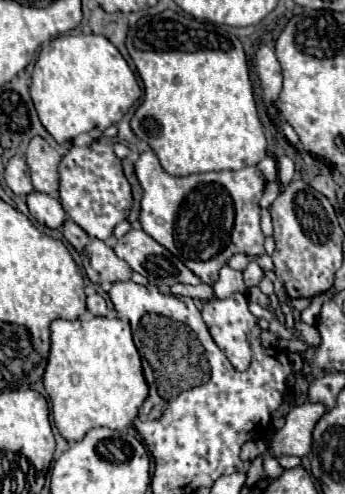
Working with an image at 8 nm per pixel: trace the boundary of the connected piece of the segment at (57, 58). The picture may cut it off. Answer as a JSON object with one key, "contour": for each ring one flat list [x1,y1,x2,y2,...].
{"contour":[[65,34,53,38,41,48,39,60,33,68,31,98,41,124,57,144,69,142,93,128,105,130,111,124,117,124,139,96,141,88,127,60,111,40,101,34]]}

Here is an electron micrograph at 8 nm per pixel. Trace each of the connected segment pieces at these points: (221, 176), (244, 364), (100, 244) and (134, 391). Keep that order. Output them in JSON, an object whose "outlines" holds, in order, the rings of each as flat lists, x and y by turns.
{"outlines":[[[147,150,135,162,135,174,143,188,141,216,143,230,175,254,205,284,215,284,219,270,235,254,265,254,261,232,259,200,265,190,265,176,257,166,239,172,207,172,185,178,169,176,153,150]],[[233,294,231,298,225,300,209,300,203,304,203,320,215,340,215,344,223,350,223,354,229,358,229,362,237,370,247,370,251,364,251,346,249,346,249,336,251,328,257,324,257,318,249,312,247,298,243,294]],[[93,238,85,248,83,248,83,268,89,276,91,282,103,284,103,282,121,282,131,278,131,268,127,262,115,256,113,248,107,246,103,240]],[[89,311,79,320,69,322,59,318,51,324,51,352,43,382,51,398,55,426,67,442,77,442,79,438,83,438,83,434,87,434,87,430,97,426,107,426,111,430,127,428,137,418,139,408,147,400,147,382,143,378,143,366,133,344,129,322,105,316,91,318]]]}

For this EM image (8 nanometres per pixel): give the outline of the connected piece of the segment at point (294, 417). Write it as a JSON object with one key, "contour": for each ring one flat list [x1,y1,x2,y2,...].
{"contour":[[305,402,301,406,295,406,287,418,285,426,279,428,271,440,269,452,273,458,281,454,293,454,303,458,311,450,311,434,317,424,317,420,325,414,325,406,321,402]]}

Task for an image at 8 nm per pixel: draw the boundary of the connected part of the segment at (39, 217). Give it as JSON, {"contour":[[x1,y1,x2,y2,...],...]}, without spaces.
{"contour":[[31,192,27,196,27,206,31,216,39,222,45,224,49,228,57,228,65,222,67,214,61,206,61,202,49,194,39,194,39,192]]}

